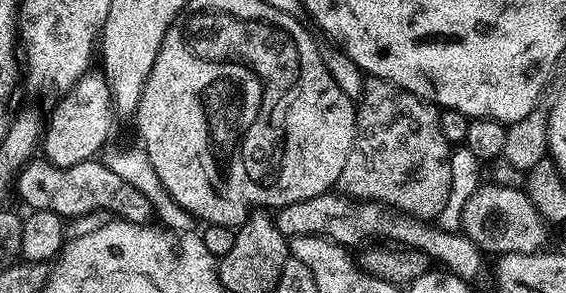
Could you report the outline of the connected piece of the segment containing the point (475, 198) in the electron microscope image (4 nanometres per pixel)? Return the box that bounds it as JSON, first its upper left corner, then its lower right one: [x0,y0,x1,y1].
[460,183,546,254]

